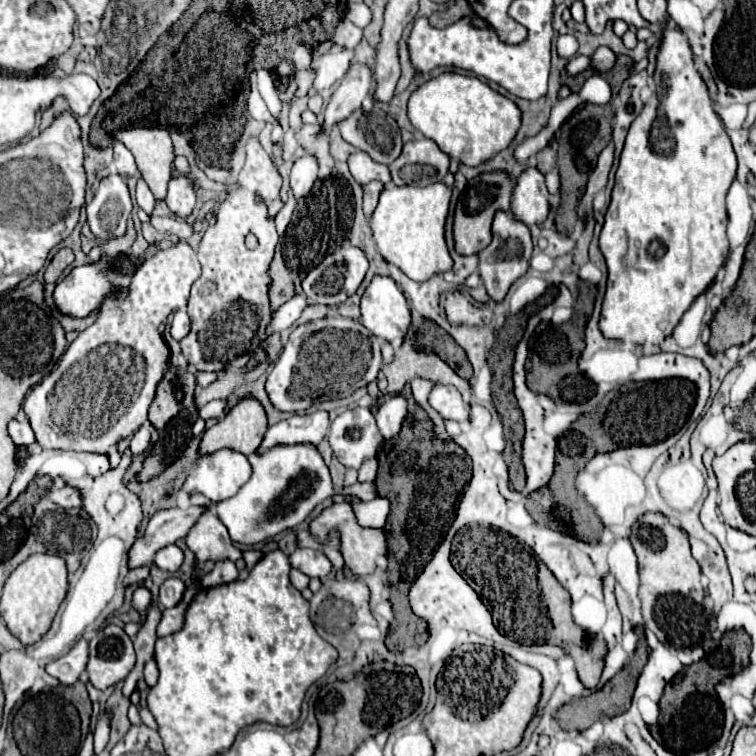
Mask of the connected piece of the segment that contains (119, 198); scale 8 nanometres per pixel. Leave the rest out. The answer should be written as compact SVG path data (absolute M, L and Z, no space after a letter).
M117 171L103 177L93 201L87 205L87 223L101 243L107 237L119 237L125 233L131 207L127 177L117 175Z

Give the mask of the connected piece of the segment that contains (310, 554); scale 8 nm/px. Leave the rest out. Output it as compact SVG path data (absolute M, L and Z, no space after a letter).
M295 549L289 555L291 567L299 569L307 577L325 577L331 571L331 561L325 557L321 549Z

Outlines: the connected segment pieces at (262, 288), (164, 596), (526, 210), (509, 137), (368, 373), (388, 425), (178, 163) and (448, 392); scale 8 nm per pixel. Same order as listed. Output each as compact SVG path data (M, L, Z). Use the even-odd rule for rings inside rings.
M251 137L245 143L245 151L247 159L239 173L237 189L229 191L227 199L221 201L217 223L207 227L197 247L203 273L191 287L187 305L191 331L181 339L181 351L189 365L199 371L225 369L227 363L249 351L253 337L263 335L271 321L269 265L273 261L279 235L273 217L269 217L267 203L271 199L279 199L283 181L273 159L261 147L257 137ZM255 193L261 195L261 205L253 201ZM249 233L259 239L259 245L253 251L245 247L245 235Z
M167 579L163 585L161 585L161 589L159 589L159 603L165 607L165 609L169 609L169 607L175 607L179 601L181 601L181 597L183 597L183 593L185 593L185 583L181 581L181 579Z
M527 167L513 183L511 211L523 223L539 225L549 215L549 191L545 187L545 175L537 167Z
M441 73L419 85L409 97L407 115L417 131L465 165L481 165L491 159L513 141L521 125L521 111L511 99L499 95L477 77L457 73Z
M325 317L297 327L289 335L265 389L279 411L297 413L313 403L349 397L353 391L377 379L381 363L381 339L367 327L347 317Z
M403 395L391 397L385 403L381 403L379 411L375 415L381 435L385 439L395 437L399 433L399 429L401 429L401 423L403 423L405 415L407 415L407 401L405 401Z
M177 157L175 159L175 167L179 171L179 177L169 181L169 191L167 191L167 205L169 209L177 215L177 219L187 219L195 207L197 195L195 189L191 187L191 181L187 177L189 173L189 163L185 157Z
M437 385L429 393L429 405L443 417L453 421L467 421L469 407L463 403L461 393L453 385Z

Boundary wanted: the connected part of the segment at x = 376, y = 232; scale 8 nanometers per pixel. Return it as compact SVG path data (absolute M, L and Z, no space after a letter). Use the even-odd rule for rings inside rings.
M433 183L427 187L397 187L385 185L379 203L371 215L371 231L379 253L385 261L397 265L409 279L425 281L435 273L449 271L453 261L445 243L445 219L449 213L451 189L445 183Z

